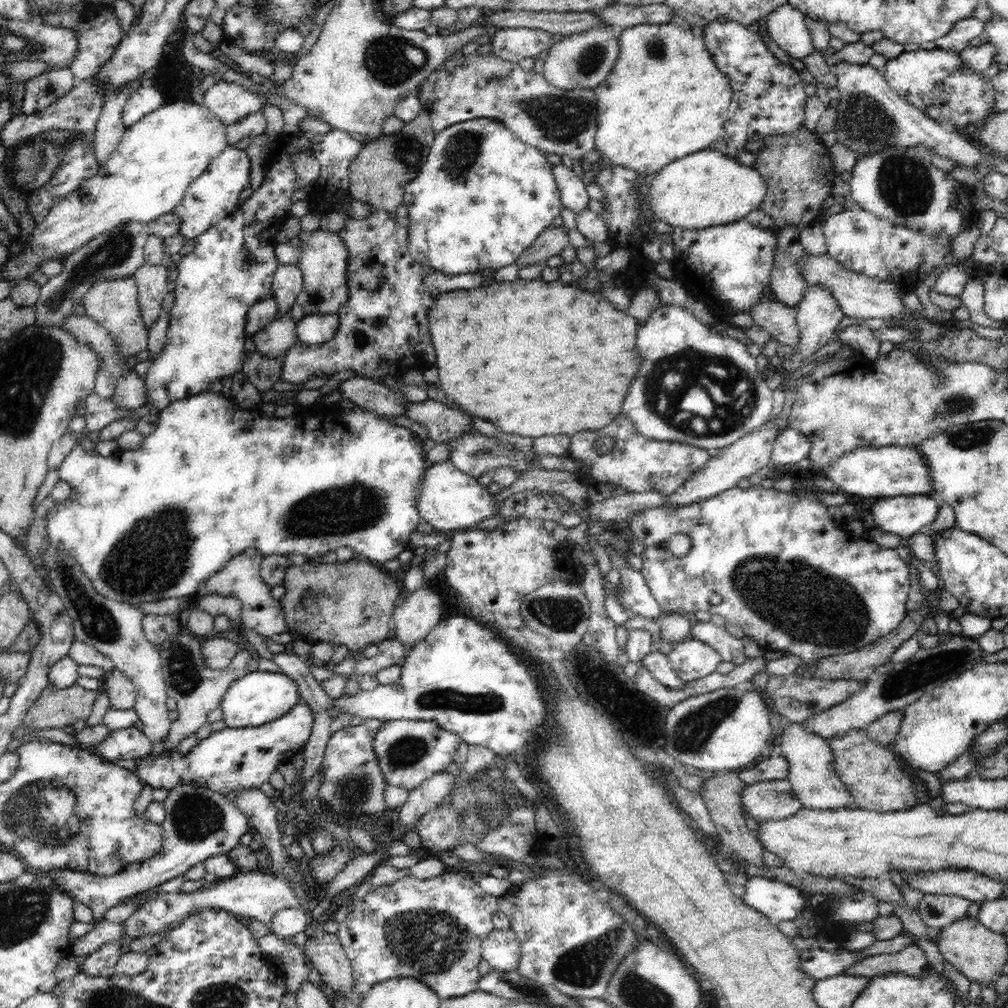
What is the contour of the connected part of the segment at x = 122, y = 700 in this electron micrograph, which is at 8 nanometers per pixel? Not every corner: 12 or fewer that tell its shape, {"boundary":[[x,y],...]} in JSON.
{"boundary":[[122,672],[104,675],[109,707],[133,710],[136,686]]}

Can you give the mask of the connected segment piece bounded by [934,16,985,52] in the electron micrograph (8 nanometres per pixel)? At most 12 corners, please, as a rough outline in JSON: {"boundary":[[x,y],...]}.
{"boundary":[[959,19],[934,42],[940,50],[962,52],[975,36],[982,37],[985,22]]}

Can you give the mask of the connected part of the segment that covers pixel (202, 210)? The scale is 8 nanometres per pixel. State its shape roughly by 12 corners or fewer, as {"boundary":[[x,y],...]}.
{"boundary":[[228,145],[172,214],[184,241],[233,214],[250,188],[246,151]]}

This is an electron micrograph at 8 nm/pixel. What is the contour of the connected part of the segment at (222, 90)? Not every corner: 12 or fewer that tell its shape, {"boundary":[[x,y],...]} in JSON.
{"boundary":[[220,80],[203,94],[226,126],[270,106],[246,88]]}

